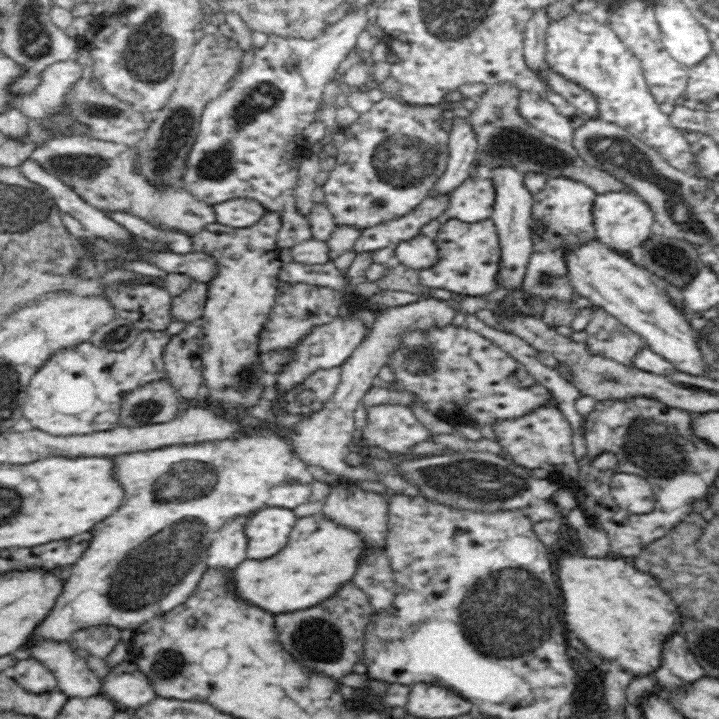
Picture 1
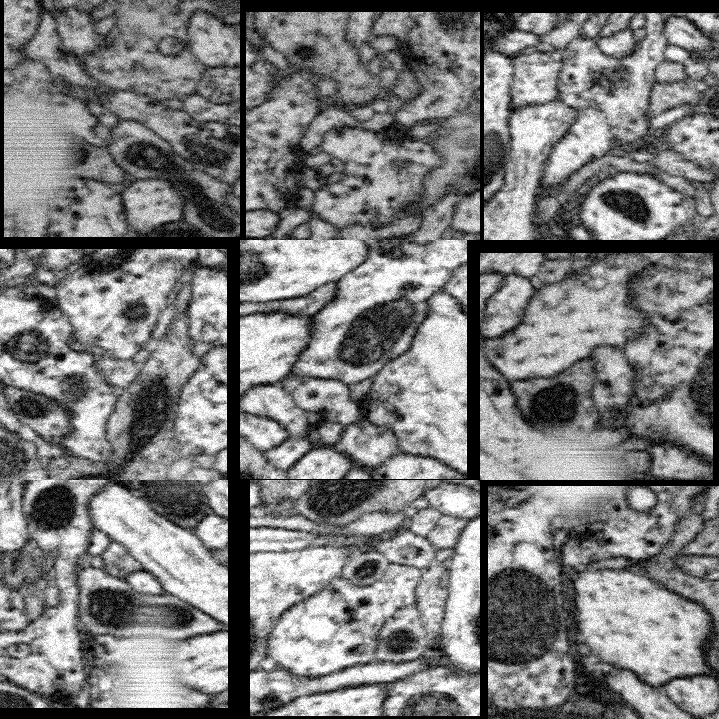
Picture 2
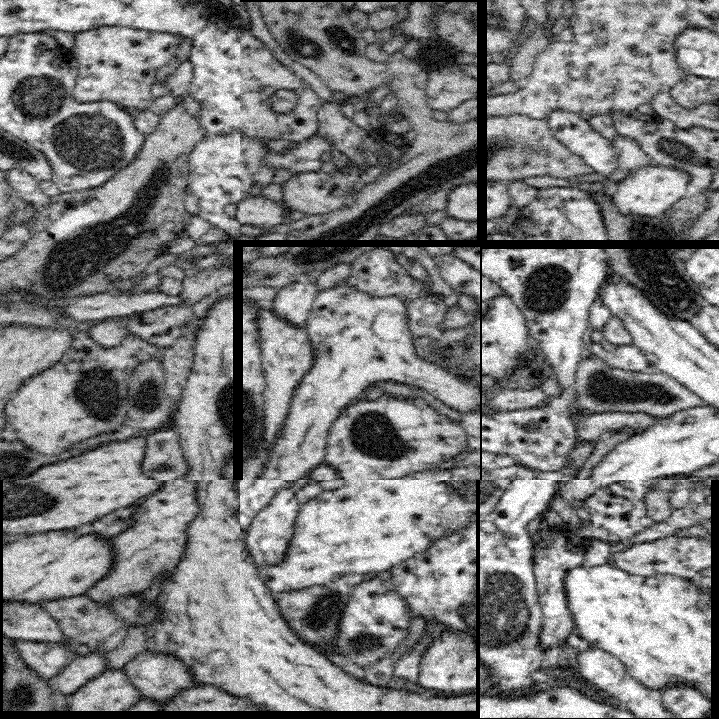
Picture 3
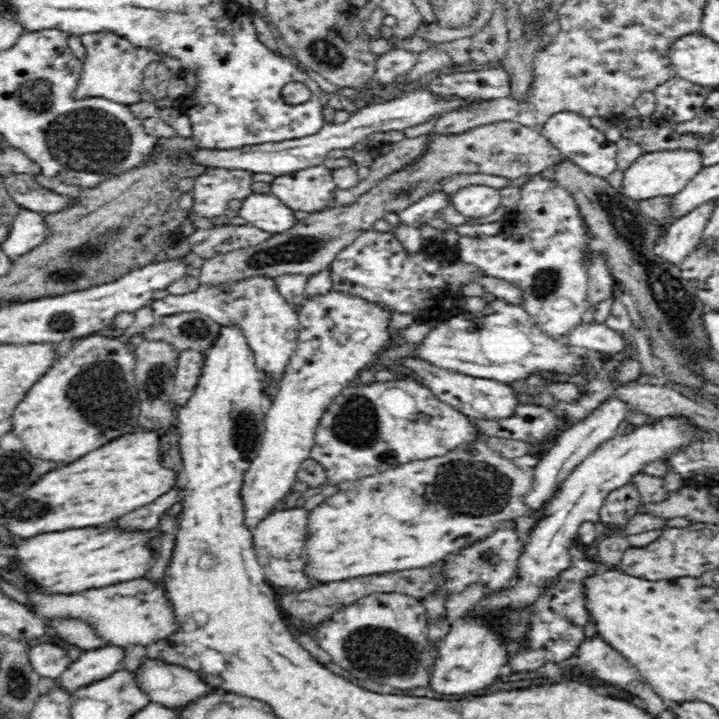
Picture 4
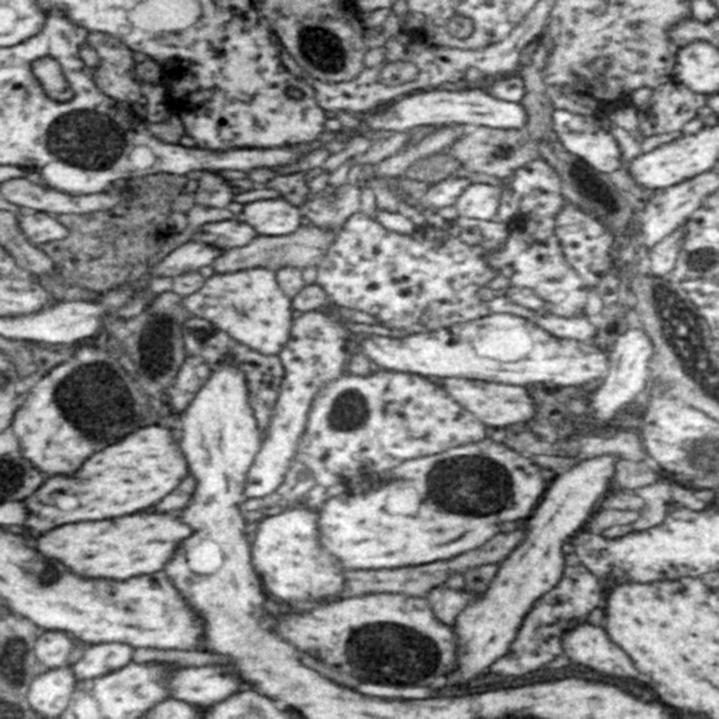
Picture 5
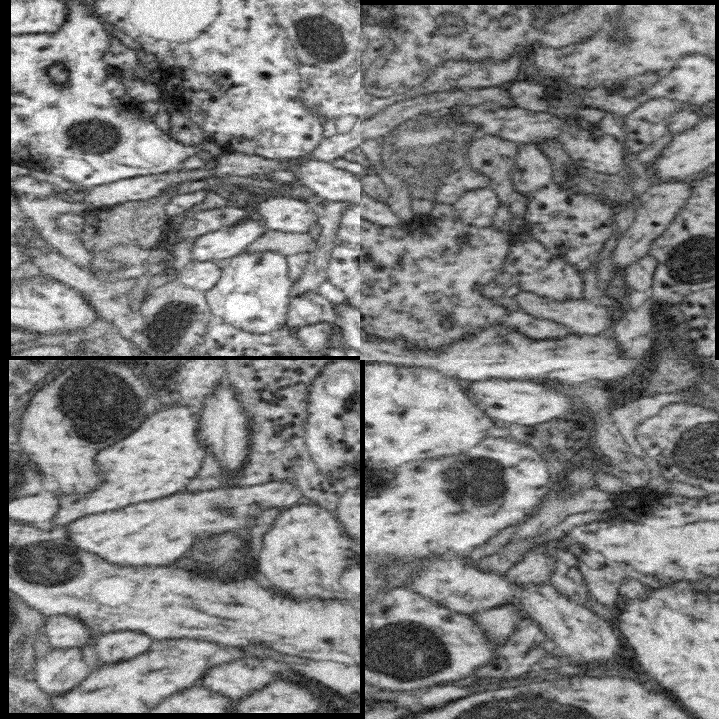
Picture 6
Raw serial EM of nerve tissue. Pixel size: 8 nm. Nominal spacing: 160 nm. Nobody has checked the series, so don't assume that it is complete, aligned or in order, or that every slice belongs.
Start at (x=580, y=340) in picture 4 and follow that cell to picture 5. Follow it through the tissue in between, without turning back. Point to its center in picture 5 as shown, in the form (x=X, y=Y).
(x=578, y=329)

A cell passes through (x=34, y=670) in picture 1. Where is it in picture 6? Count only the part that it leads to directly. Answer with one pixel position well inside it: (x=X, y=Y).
(x=63, y=632)

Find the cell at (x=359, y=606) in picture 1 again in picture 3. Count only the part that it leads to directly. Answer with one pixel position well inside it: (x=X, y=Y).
(x=315, y=613)

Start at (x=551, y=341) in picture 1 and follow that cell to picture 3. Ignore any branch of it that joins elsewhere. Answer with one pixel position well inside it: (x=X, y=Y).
(x=600, y=387)

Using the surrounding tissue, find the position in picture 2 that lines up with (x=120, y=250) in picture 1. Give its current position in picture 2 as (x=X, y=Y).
(x=369, y=486)

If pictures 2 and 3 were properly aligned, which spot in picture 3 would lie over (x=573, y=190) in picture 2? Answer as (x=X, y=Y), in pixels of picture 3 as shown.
(x=331, y=425)

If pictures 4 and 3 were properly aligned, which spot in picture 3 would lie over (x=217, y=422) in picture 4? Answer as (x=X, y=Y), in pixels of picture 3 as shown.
(x=210, y=422)

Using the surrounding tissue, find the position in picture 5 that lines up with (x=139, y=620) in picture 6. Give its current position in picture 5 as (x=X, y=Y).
(x=130, y=626)

